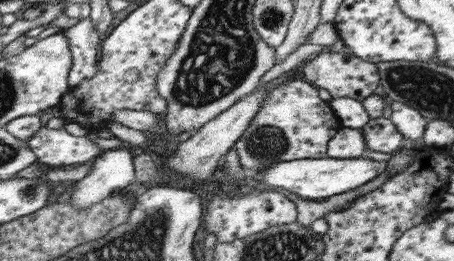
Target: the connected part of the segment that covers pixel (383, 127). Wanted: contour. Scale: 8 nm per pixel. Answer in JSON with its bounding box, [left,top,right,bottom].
[361,117,402,153]

